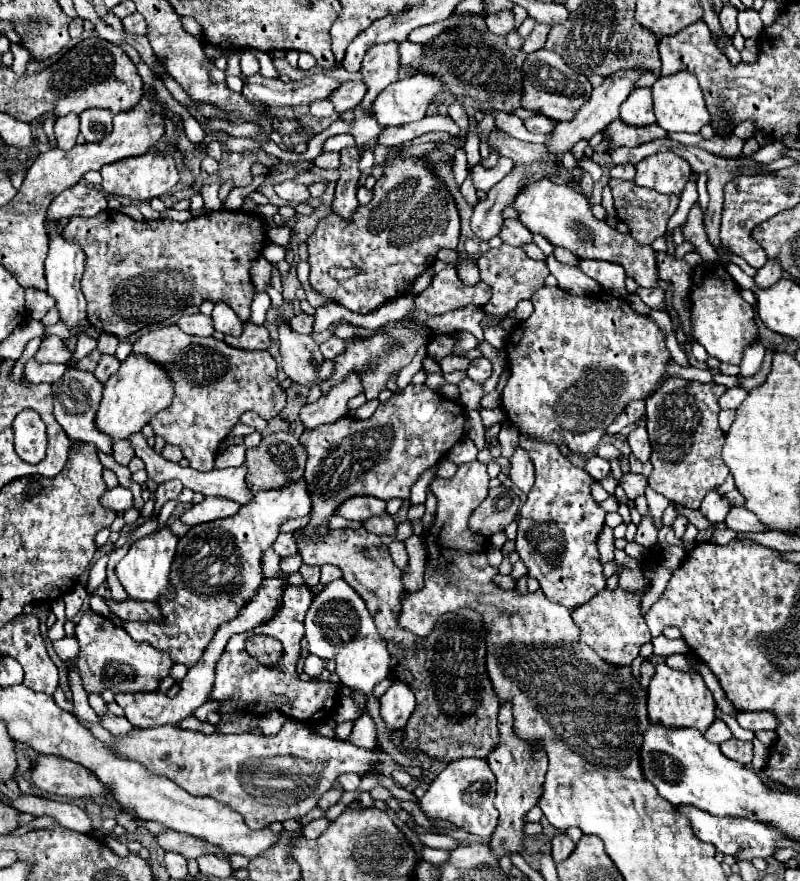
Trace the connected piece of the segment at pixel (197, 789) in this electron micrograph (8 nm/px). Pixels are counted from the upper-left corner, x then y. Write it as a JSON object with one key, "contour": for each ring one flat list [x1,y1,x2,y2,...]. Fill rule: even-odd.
{"contour":[[288,718,280,734,276,736,252,736,252,734,240,734,240,736,224,736,224,734,202,734,194,730,182,730,178,726,150,726,150,728,134,728,128,738,114,738,112,744,108,744,110,750,116,750,122,758,132,758,134,762,140,762,150,770,150,774,164,776,172,782,176,782,180,788,184,788,188,794,194,796,212,796,238,814,244,816,244,822,252,830,262,830,270,826,272,822,284,822,288,818,300,820,306,816,320,800,320,796,332,788,338,774,344,772,356,772,358,776,364,776,376,768,374,758,378,756,378,750,364,750,350,742,334,742,332,738,324,738,320,734,310,732,310,726,298,720],[272,756,292,756,302,758,308,764,294,764,294,770,282,770,270,764,248,764,250,758,272,758]]}

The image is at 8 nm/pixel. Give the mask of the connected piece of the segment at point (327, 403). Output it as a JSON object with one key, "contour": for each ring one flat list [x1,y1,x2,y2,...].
{"contour":[[348,374,340,386,332,386,328,394,322,394,316,402,306,404,300,412,300,418,308,430,320,426,320,424,330,424,346,416,348,412,348,400,362,394,364,386,360,382,360,374]]}

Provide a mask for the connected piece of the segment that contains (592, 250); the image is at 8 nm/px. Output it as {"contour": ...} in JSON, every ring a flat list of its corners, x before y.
{"contour":[[540,180,534,186,528,186,518,194,512,204,520,220,530,232,542,234,552,246,562,246,574,252,578,258,594,258,608,260,620,264,636,284,644,288,658,286,658,268,656,268,656,252,652,246,640,246,630,234,620,234,616,228,608,226,604,220,594,218,590,210,590,202,584,194,574,192,570,186,554,184,550,180]]}

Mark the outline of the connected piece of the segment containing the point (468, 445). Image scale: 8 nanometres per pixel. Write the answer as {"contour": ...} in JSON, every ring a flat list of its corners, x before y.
{"contour":[[462,438,462,440,448,452,446,458,452,460,452,462,456,462,456,464,464,464,464,462,476,460,476,454,478,454,478,450,476,450,474,442,472,442,470,438]]}

